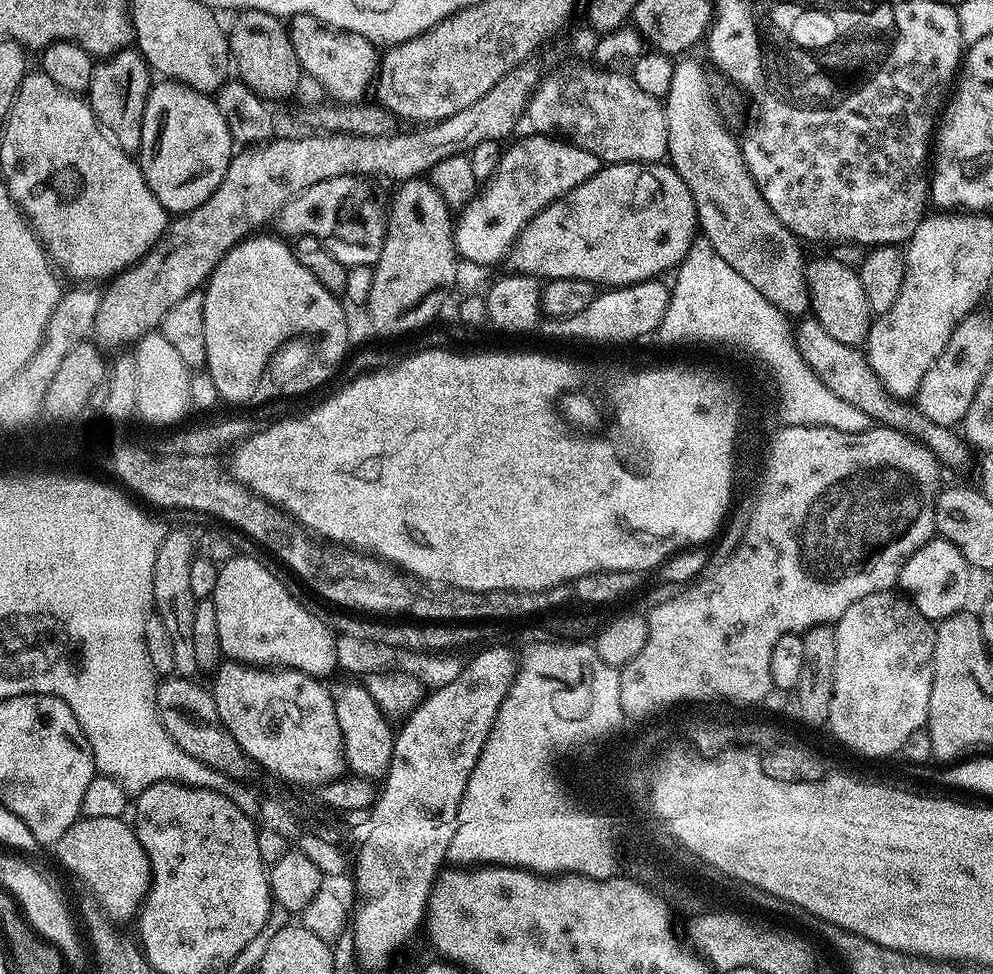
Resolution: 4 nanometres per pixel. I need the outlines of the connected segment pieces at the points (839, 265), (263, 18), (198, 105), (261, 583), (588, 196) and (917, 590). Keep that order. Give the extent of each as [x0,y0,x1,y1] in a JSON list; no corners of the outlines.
[[806,260,874,346],[227,8,302,101],[138,78,234,214],[210,554,337,678],[510,162,698,288],[898,538,973,622]]

